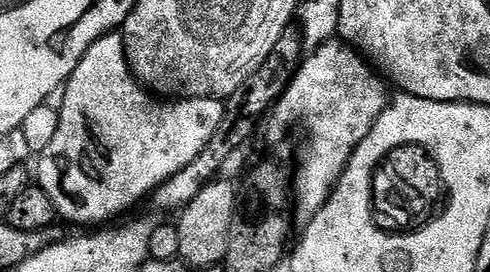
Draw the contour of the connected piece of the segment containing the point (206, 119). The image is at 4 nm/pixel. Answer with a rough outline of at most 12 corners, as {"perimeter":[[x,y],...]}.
{"perimeter":[[122,32],[67,80],[37,184],[111,223],[213,139],[217,97],[160,99]]}

